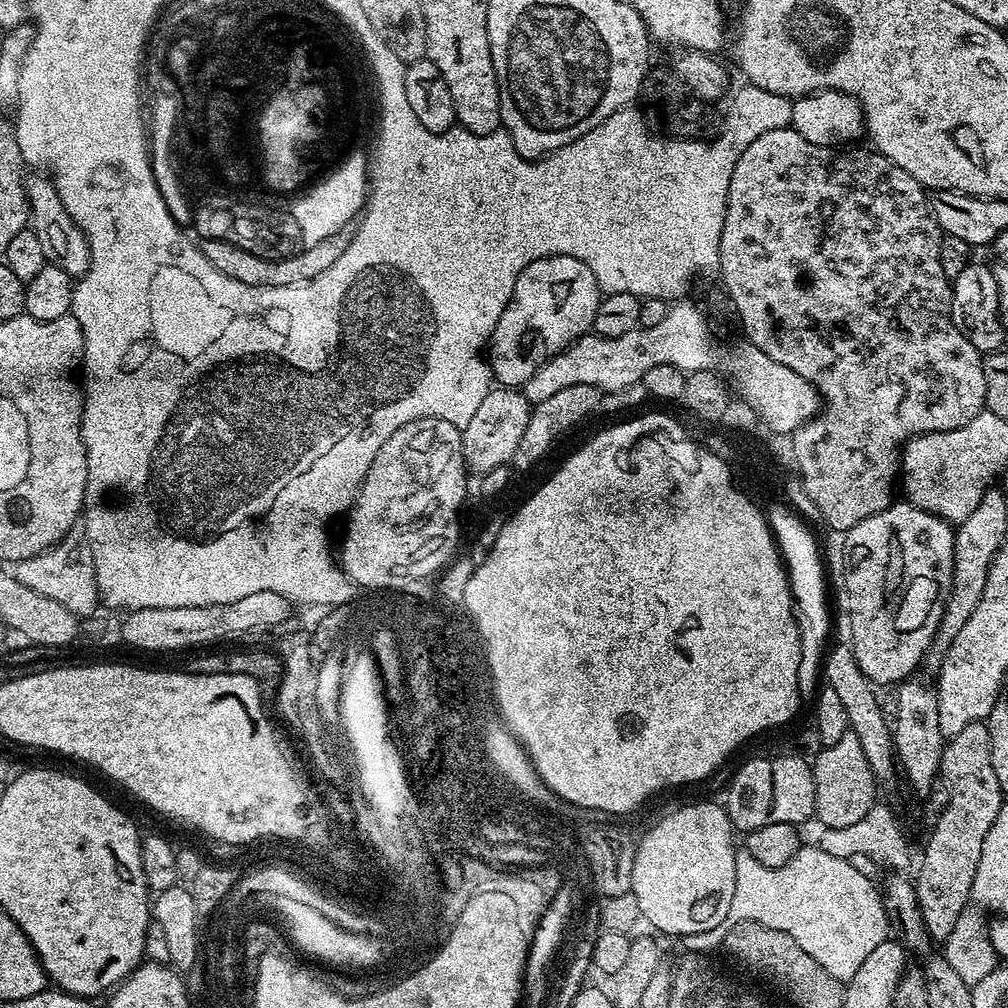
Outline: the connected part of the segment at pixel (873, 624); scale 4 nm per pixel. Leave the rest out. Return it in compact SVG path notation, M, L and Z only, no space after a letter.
M893 502L889 504L886 510L858 522L849 532L843 533L844 540L844 608L848 611L848 632L852 635L850 645L853 650L854 658L861 668L862 674L873 685L892 684L899 685L901 682L909 679L912 672L921 663L925 663L928 649L931 647L934 634L940 625L940 619L944 613L944 601L946 599L946 590L952 586L952 563L954 562L954 528L947 520L940 519L939 516L923 512L907 502Z

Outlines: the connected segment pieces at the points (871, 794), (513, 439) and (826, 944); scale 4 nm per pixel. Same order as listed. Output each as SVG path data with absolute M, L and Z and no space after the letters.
M851 730L842 734L838 742L823 745L811 765L816 807L814 816L817 821L821 820L824 828L841 828L859 822L878 803L878 781L871 772L860 741Z
M503 386L489 390L486 398L482 398L481 404L478 405L474 418L470 418L470 422L466 422L466 426L462 429L465 465L477 474L486 473L491 468L505 467L511 461L514 450L518 450L522 430L526 430L526 422L531 413L532 408L523 391Z
M818 846L801 847L800 852L786 862L786 866L777 868L762 866L762 862L754 862L754 858L750 858L747 850L740 850L736 853L734 898L728 914L733 921L752 920L762 926L784 931L794 938L798 946L802 946L806 954L810 954L810 958L814 958L814 962L818 962L818 966L822 966L822 970L826 970L826 974L846 982L854 978L854 973L862 962L866 962L870 950L875 950L890 936L884 898L881 889L874 885L874 880L854 870L848 859L834 858L834 854L826 854Z

